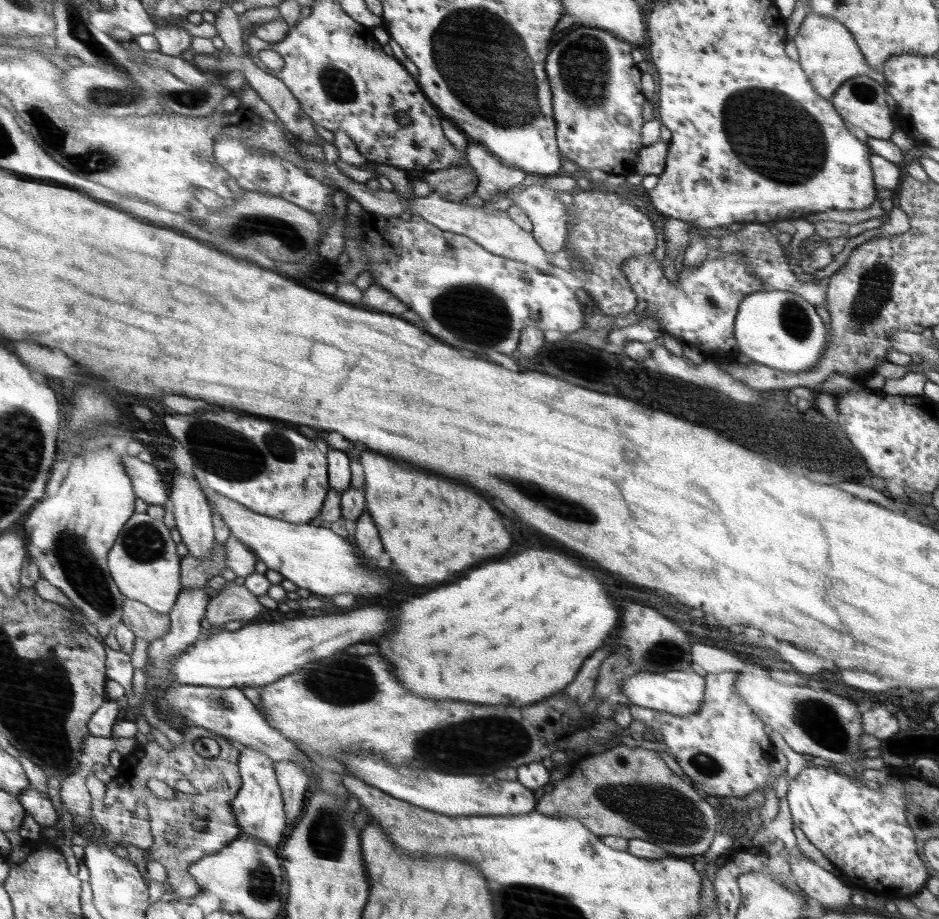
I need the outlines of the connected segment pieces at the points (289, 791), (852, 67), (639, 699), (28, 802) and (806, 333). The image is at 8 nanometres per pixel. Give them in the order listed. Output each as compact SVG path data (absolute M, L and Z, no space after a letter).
M292 761L275 762L276 776L279 776L280 790L284 799L284 811L288 828L296 824L298 814L302 812L302 800L310 784L310 771L304 765Z
M809 12L800 23L793 42L797 47L798 61L803 71L810 77L815 91L825 99L831 100L840 86L858 75L872 77L879 84L884 84L883 72L866 63L854 36L836 18Z
M692 669L655 673L648 671L638 671L630 673L628 682L622 684L624 694L628 700L632 700L632 705L653 708L654 710L666 711L674 715L692 715L700 711L706 698L706 678L698 675Z
M32 785L20 797L41 828L55 826L58 823L60 816L48 791L42 791Z
M786 290L758 291L748 295L735 319L735 339L740 359L751 360L784 372L808 372L826 350L826 328L810 301Z

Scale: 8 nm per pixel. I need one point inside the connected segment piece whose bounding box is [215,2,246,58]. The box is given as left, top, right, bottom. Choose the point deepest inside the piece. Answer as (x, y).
(228, 21)

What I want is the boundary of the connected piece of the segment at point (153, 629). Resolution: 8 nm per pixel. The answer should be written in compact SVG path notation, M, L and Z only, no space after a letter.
M127 598L124 603L124 623L128 624L137 636L154 642L164 638L172 630L171 616L154 610L145 602Z

